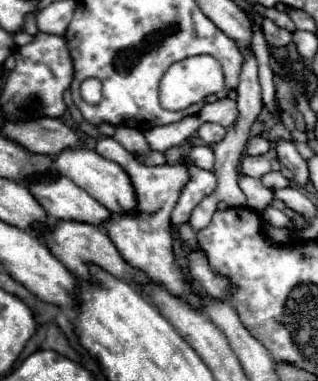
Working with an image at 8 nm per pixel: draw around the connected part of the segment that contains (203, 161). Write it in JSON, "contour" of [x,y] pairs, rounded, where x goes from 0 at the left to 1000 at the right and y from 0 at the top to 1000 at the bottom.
{"contour":[[[623,381],[623,386],[610,386],[579,417],[604,423],[610,433],[623,433],[623,438],[635,438],[635,444],[648,444],[648,449],[673,449],[673,396],[667,396],[667,386],[654,386],[654,381]]]}

